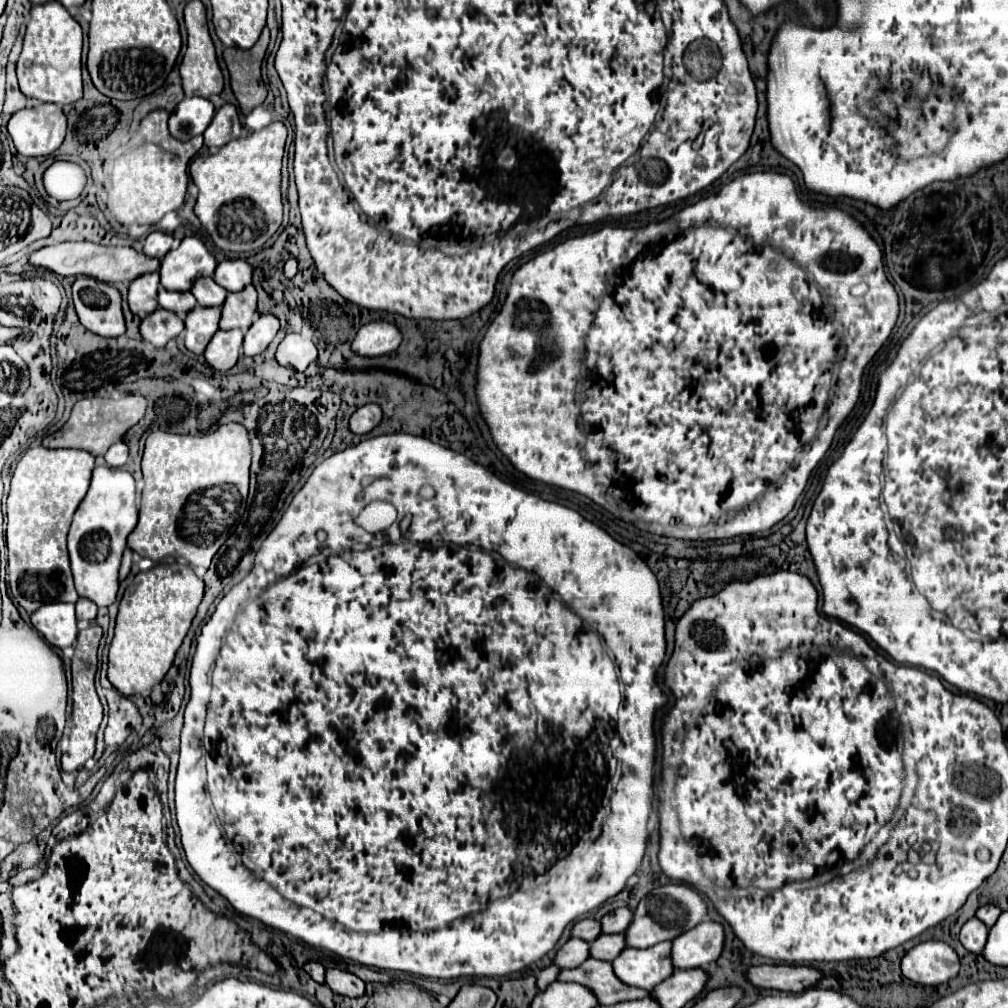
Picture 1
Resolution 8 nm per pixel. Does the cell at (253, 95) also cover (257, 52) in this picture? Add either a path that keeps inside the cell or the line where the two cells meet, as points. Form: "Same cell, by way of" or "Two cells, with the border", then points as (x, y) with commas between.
Same cell, by way of (247, 74)

